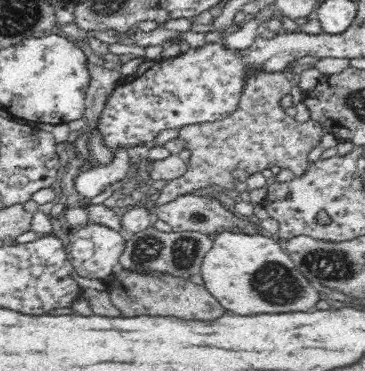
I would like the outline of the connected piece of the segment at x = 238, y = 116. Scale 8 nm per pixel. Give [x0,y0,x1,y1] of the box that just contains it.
[149,71,324,208]

